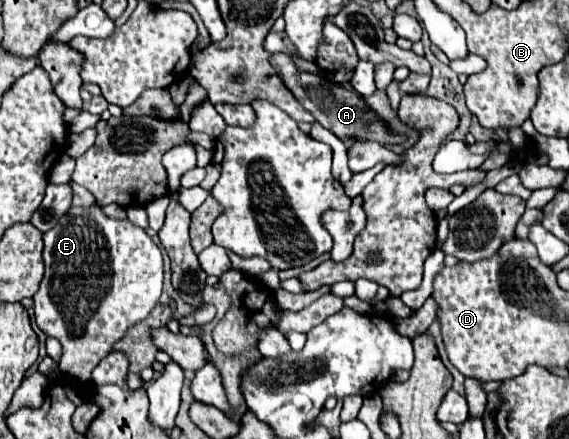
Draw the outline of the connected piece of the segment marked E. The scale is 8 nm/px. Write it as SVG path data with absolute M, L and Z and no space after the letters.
M71 206L63 218L53 226L53 230L43 234L43 264L45 276L37 294L35 304L35 324L47 334L61 342L63 356L59 370L75 380L91 382L91 372L103 360L111 346L123 338L129 326L147 318L151 308L159 302L163 288L163 256L159 246L145 234L143 228L131 224L127 218L109 218L103 214L101 206Z

